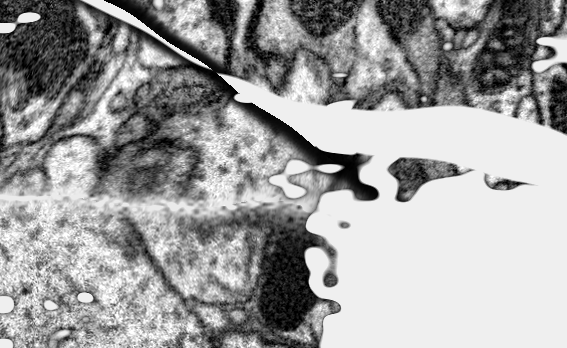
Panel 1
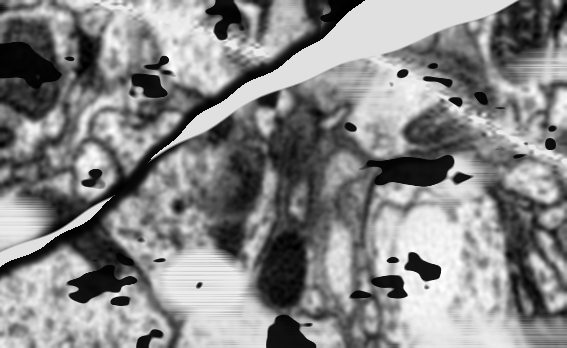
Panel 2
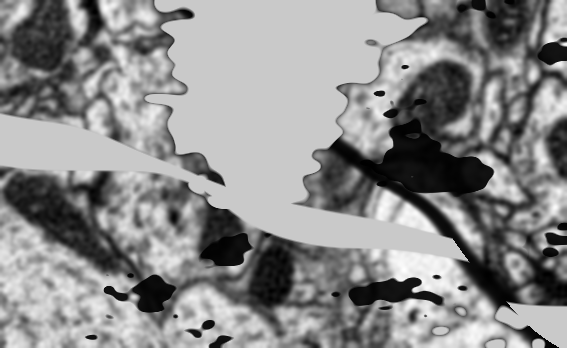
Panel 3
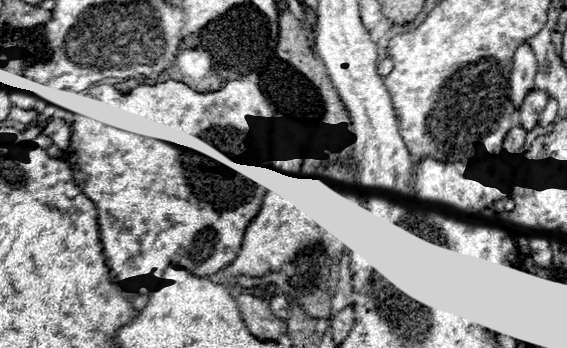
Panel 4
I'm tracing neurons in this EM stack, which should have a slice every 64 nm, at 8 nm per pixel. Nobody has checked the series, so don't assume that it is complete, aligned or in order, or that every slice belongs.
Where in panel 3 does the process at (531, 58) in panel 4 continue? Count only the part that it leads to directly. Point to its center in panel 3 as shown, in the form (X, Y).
(493, 114)

